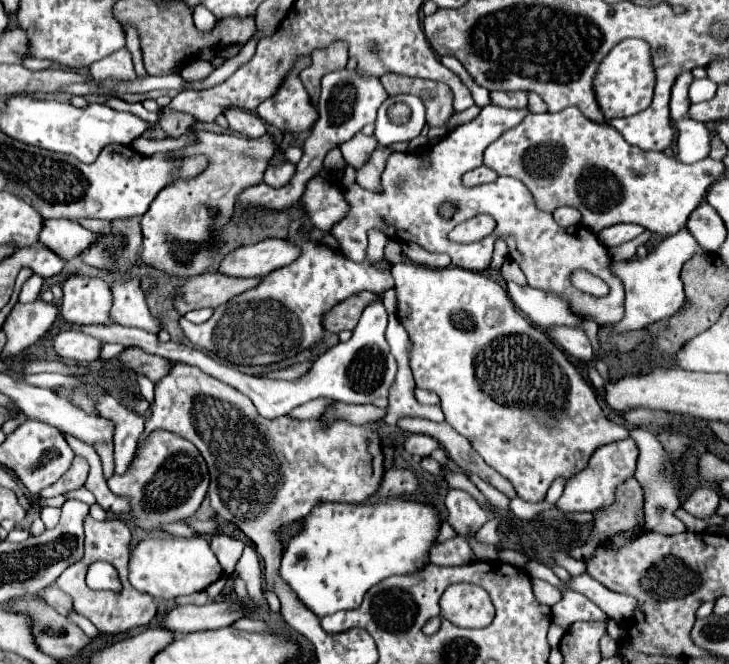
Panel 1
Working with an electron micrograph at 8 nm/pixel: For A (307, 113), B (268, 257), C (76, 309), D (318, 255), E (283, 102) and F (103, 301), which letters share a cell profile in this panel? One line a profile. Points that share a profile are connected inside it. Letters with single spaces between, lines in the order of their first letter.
A E
B
C F
D

